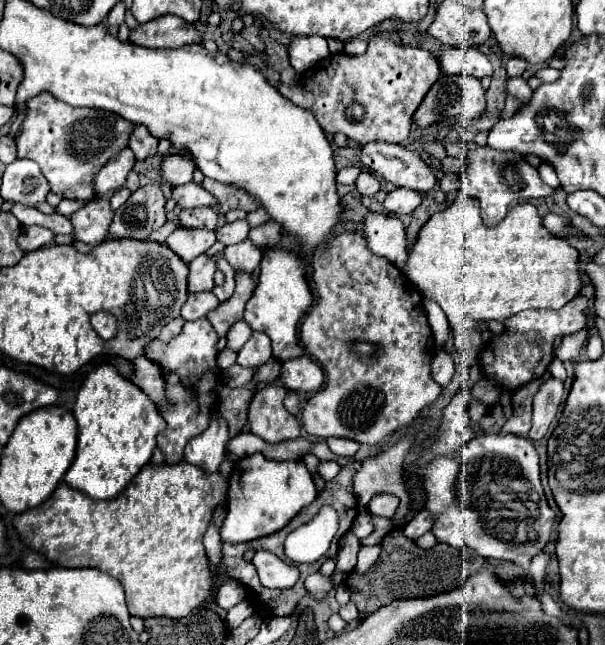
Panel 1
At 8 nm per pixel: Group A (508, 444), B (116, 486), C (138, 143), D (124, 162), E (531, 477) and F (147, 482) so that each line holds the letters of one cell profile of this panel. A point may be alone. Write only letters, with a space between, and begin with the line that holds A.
A E
B
C
D
F

